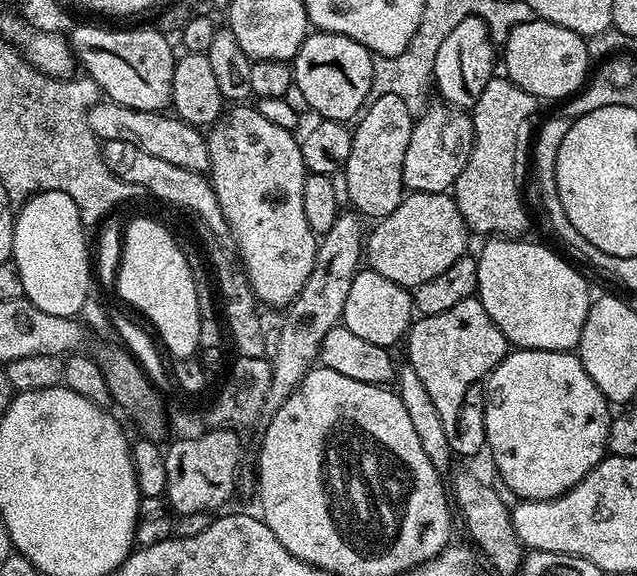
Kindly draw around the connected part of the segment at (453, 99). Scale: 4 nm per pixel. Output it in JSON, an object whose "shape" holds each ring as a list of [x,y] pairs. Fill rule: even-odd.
{"shape":[[[479,16],[465,18],[465,22],[457,22],[453,26],[449,38],[441,42],[441,50],[437,50],[435,59],[435,70],[433,73],[433,84],[439,87],[439,92],[448,100],[448,105],[459,110],[470,110],[477,98],[481,98],[481,90],[493,78],[496,64],[497,48],[487,30],[487,24]]]}

